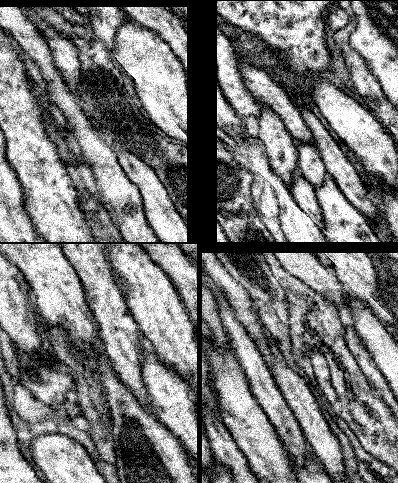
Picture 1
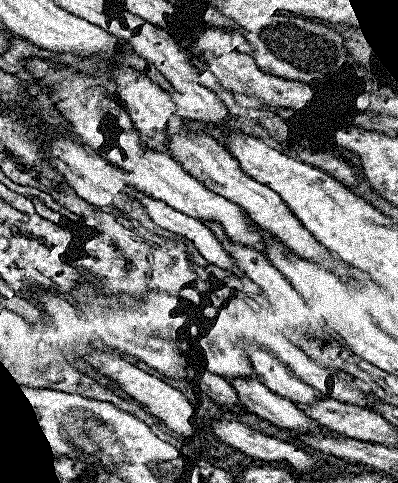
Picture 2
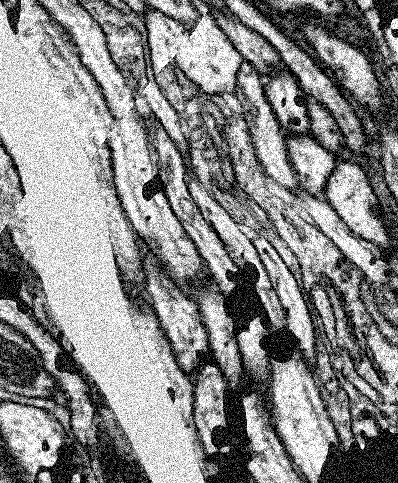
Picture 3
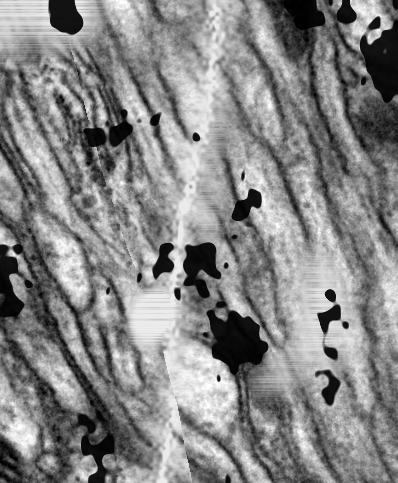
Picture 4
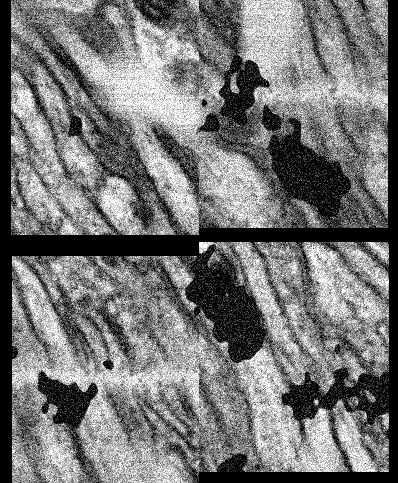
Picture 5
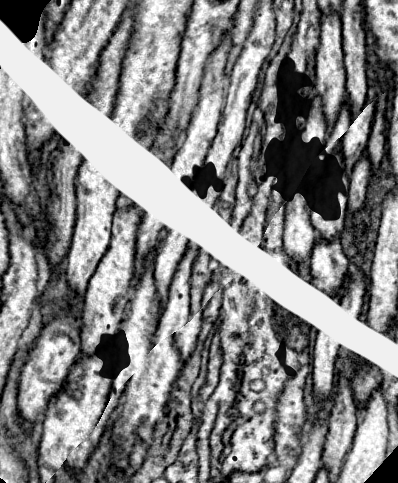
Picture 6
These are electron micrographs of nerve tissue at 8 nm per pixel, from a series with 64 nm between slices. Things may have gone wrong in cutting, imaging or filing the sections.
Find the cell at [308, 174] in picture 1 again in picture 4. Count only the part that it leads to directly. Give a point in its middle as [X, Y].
[93, 335]

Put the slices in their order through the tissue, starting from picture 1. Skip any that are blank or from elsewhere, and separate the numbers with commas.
1, 4, 3, 5, 6, 2

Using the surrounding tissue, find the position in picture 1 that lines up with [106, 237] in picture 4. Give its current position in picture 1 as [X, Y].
[312, 285]

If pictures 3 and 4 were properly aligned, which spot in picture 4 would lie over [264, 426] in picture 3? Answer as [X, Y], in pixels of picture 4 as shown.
[173, 28]

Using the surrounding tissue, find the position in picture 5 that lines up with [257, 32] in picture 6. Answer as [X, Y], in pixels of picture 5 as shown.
[281, 291]

